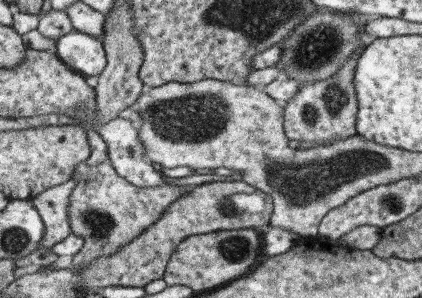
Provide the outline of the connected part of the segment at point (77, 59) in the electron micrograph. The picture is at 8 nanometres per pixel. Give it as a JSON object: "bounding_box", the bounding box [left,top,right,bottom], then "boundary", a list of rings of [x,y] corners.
{"bounding_box":[55,29,106,76],"boundary":[[[72,29],[55,40],[55,55],[76,73],[96,76],[106,66],[106,53],[100,40]]]}

